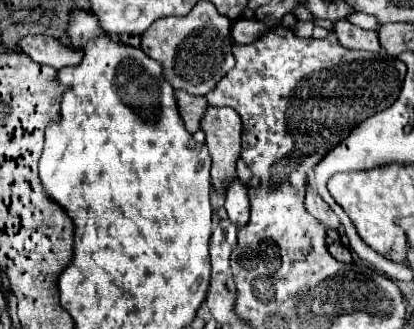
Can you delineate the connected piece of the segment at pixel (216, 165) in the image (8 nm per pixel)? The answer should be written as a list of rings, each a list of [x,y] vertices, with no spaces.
[[[208,107],[202,129],[212,155],[212,185],[218,193],[224,193],[230,181],[238,177],[236,163],[242,155],[242,121],[230,107]]]

